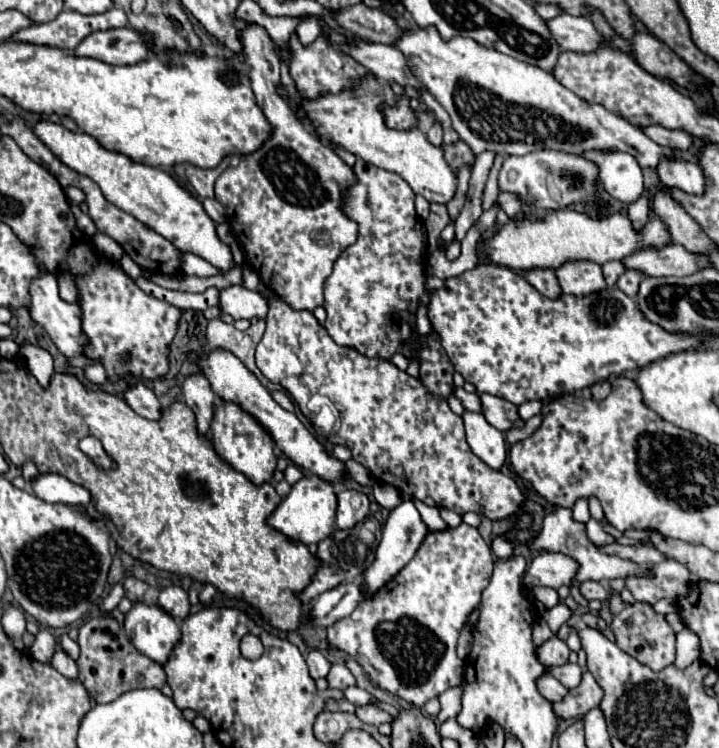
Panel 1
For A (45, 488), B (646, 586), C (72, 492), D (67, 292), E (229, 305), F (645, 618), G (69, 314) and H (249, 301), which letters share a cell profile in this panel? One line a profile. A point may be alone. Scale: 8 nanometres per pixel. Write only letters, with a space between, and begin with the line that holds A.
A C
B
D
E H
F
G

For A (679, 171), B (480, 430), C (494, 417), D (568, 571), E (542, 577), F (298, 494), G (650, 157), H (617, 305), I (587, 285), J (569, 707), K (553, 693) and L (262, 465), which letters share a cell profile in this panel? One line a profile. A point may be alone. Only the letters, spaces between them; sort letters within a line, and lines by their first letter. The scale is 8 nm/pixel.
A
B
C
D E
F
G
H
I
J
K
L

